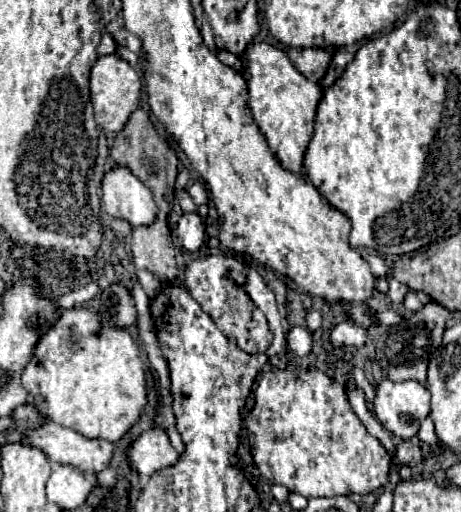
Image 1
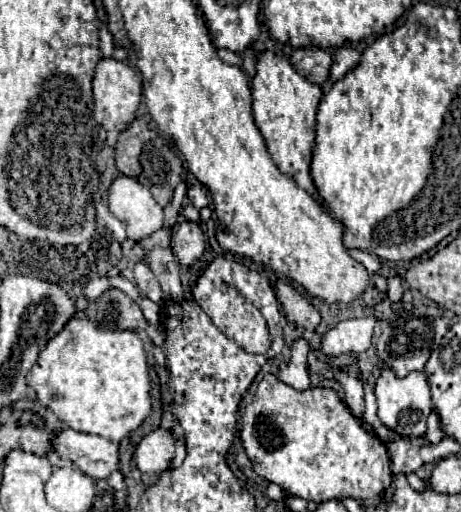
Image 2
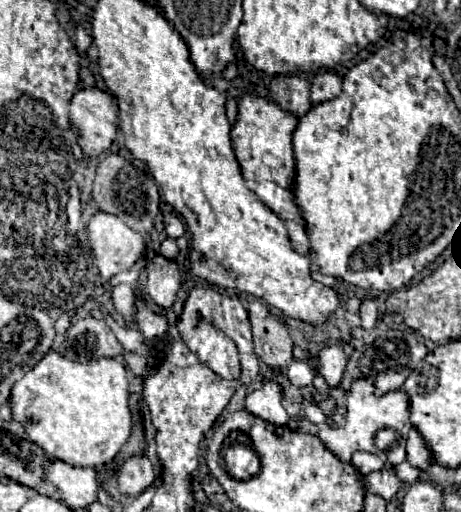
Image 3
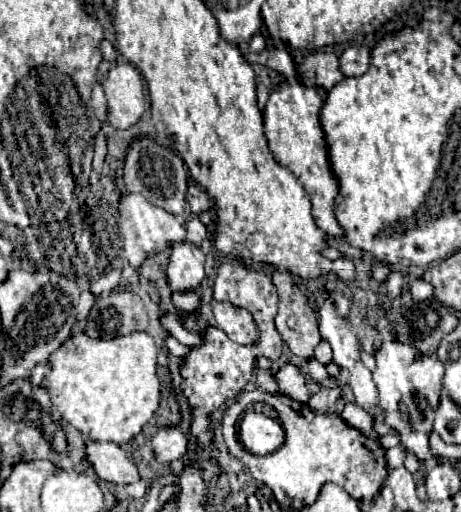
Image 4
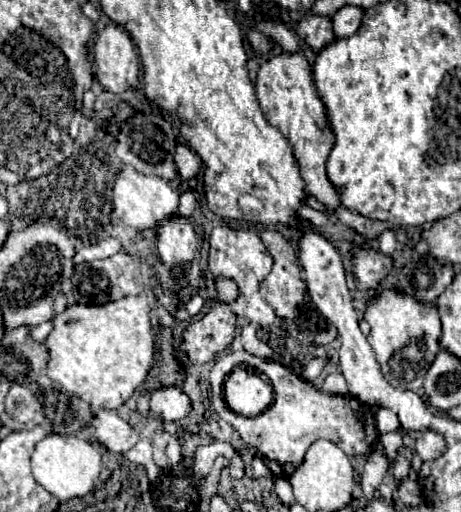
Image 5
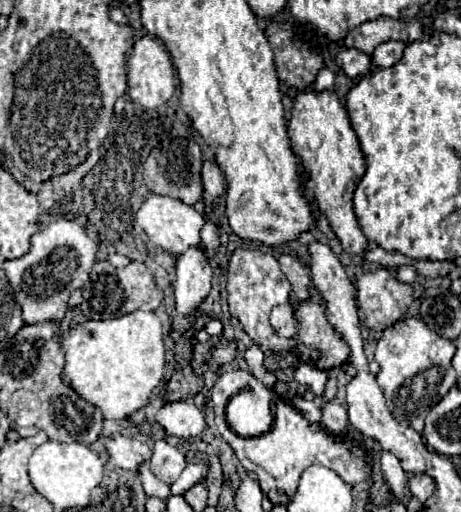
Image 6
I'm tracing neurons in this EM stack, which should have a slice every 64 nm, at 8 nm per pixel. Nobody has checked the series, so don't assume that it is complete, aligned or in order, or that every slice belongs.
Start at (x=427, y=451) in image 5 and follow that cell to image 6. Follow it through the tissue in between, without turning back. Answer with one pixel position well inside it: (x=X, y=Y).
(x=422, y=486)

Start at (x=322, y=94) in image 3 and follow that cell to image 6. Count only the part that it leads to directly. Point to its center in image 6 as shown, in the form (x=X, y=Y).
(x=391, y=52)

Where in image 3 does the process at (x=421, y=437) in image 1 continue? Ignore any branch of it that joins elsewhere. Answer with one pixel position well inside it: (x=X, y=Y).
(x=419, y=455)

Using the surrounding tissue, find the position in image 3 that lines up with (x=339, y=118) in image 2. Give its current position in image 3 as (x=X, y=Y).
(x=314, y=144)

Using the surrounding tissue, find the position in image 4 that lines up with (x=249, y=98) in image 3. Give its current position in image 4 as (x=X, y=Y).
(x=274, y=72)

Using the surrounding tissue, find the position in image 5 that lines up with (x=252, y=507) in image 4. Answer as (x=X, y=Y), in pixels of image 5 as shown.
(x=245, y=468)

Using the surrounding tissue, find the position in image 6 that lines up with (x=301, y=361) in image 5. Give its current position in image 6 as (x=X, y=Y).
(x=307, y=389)

